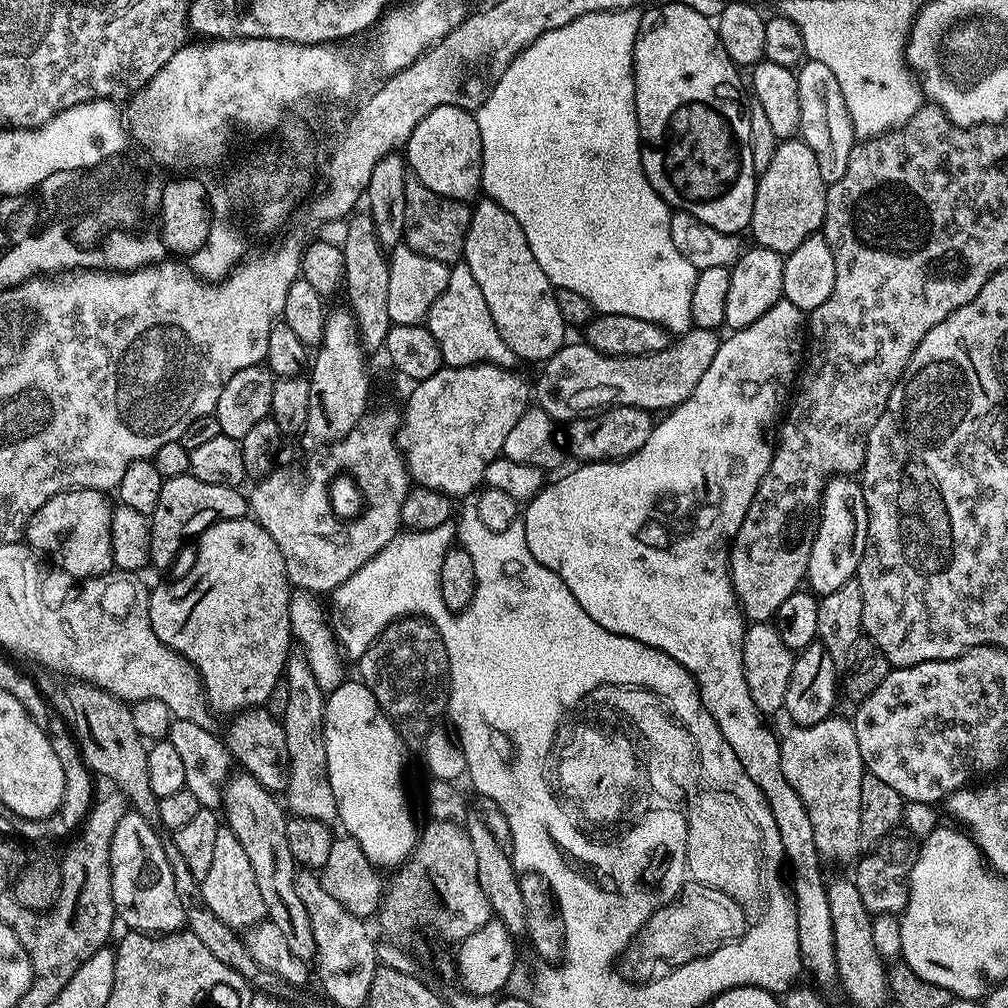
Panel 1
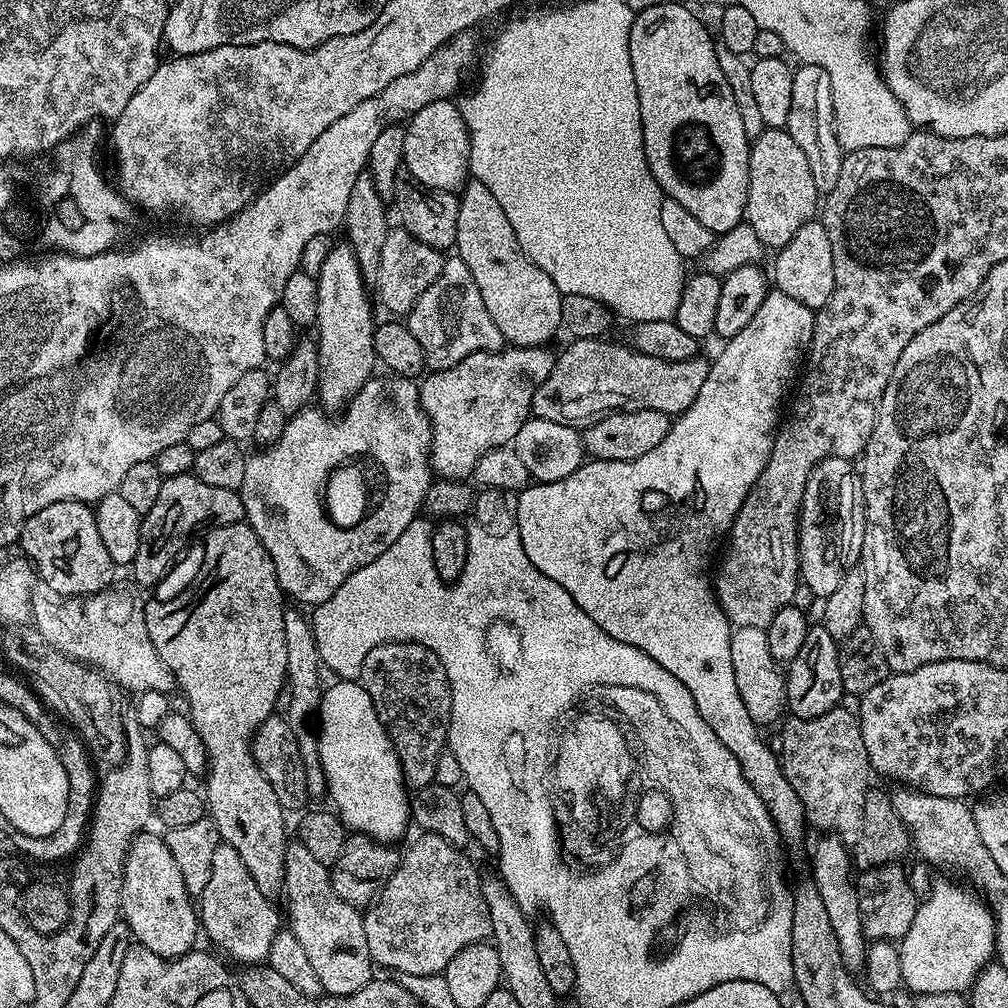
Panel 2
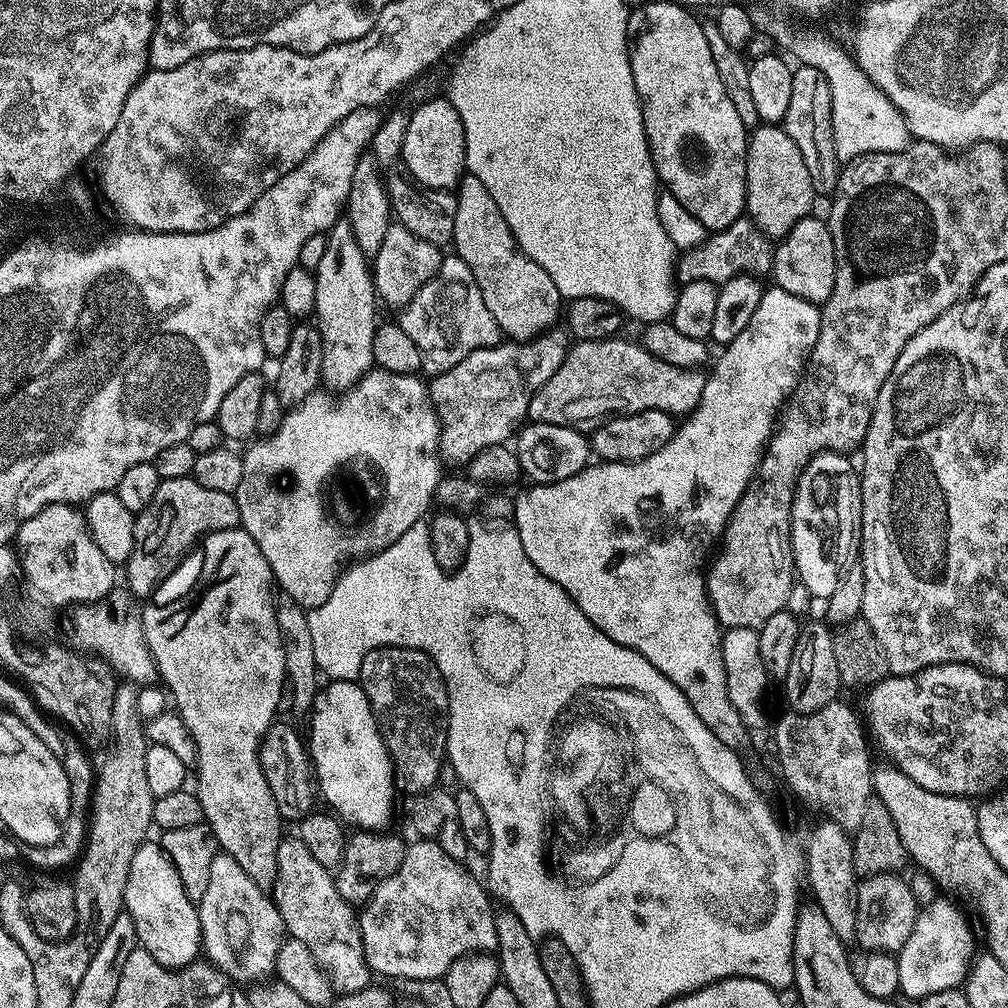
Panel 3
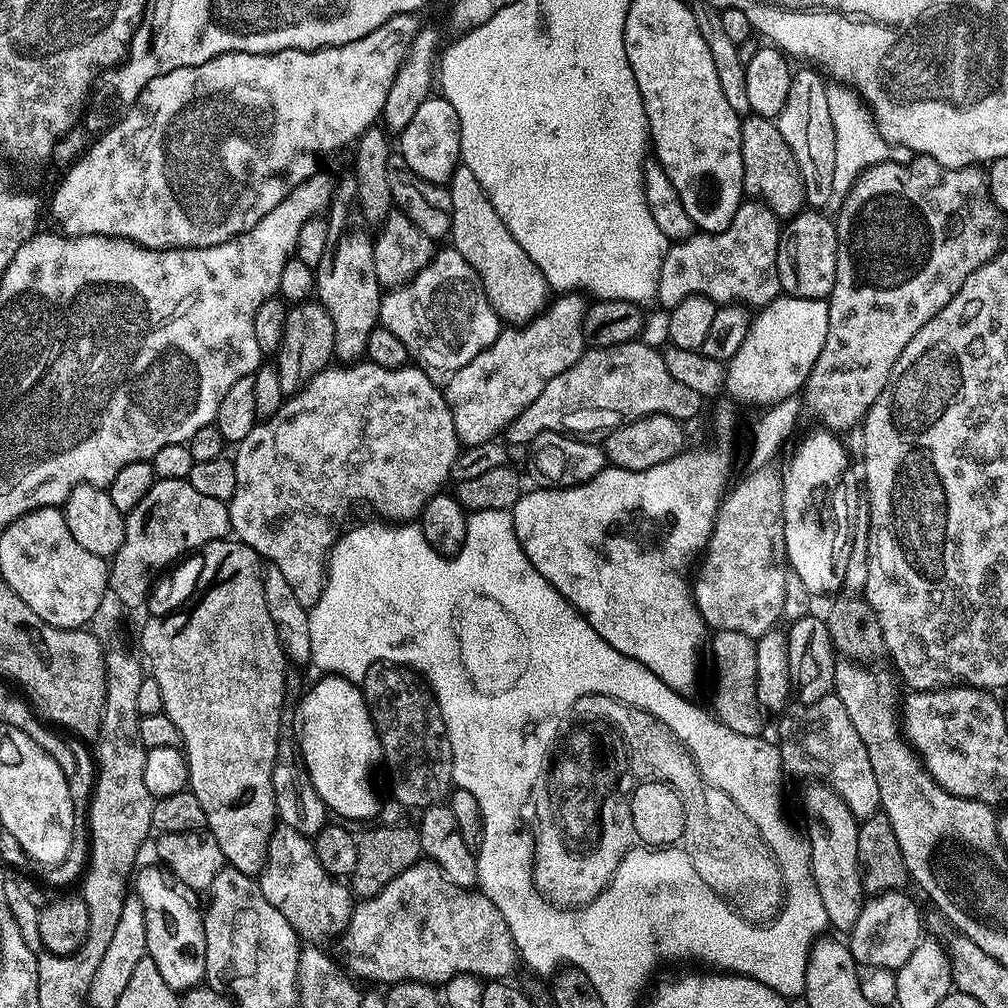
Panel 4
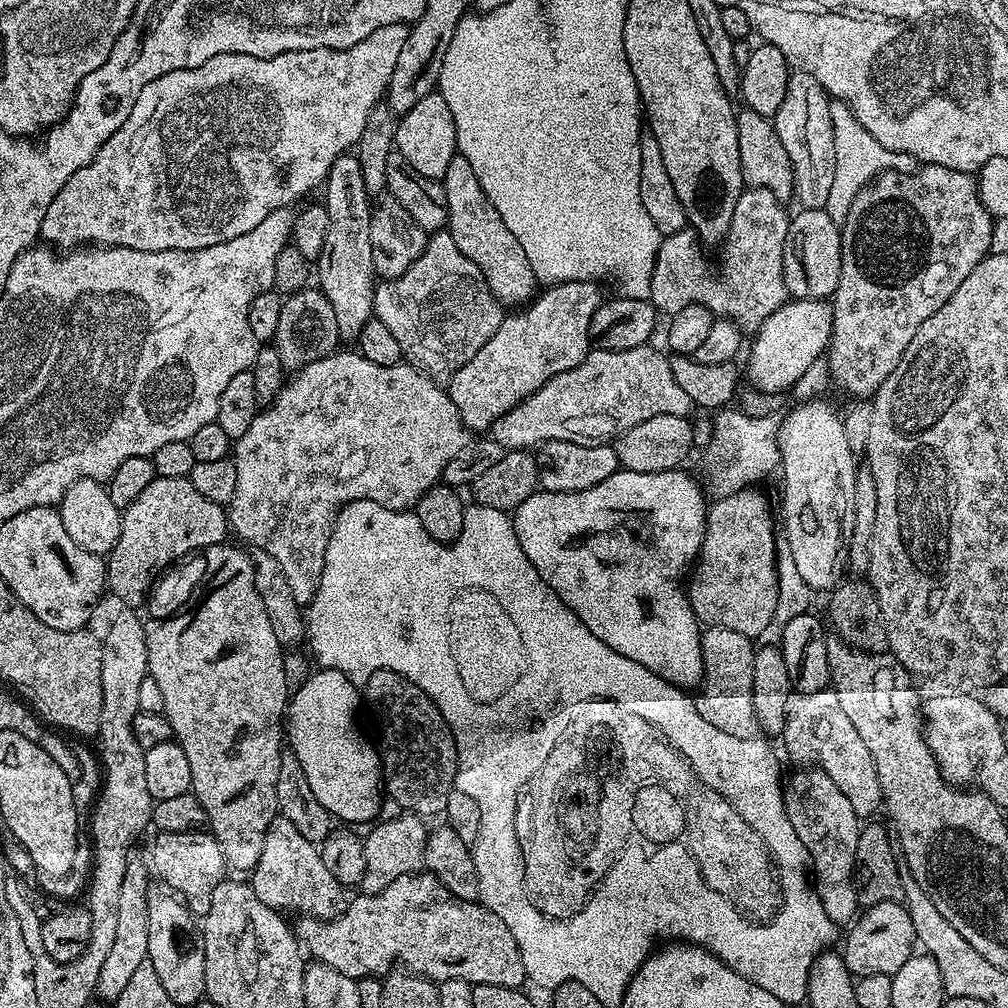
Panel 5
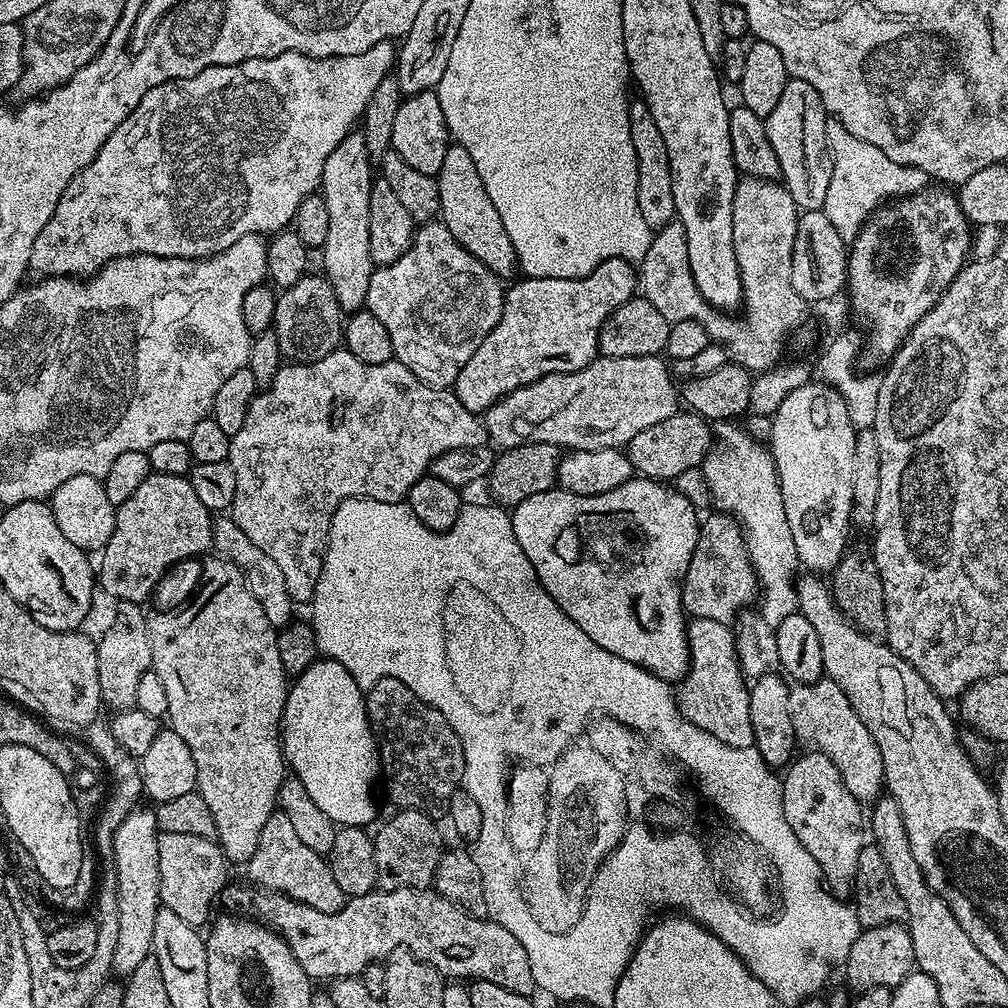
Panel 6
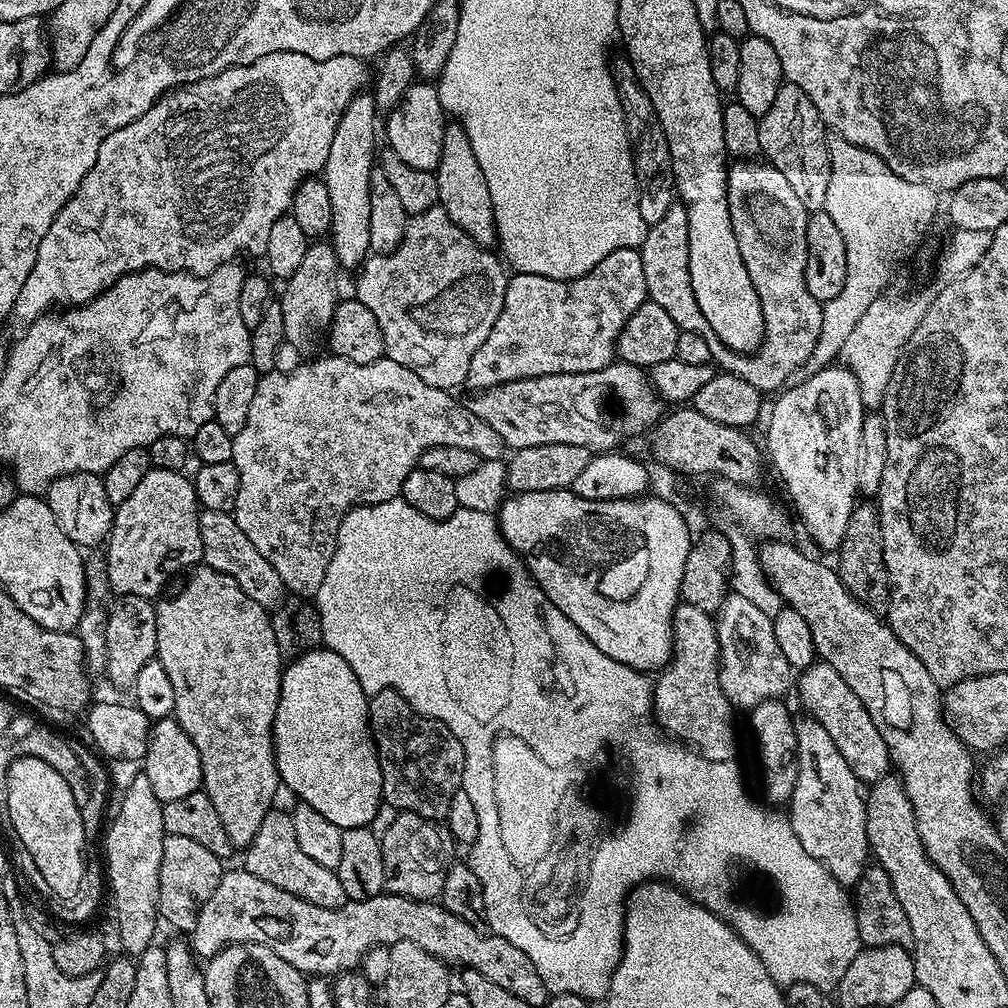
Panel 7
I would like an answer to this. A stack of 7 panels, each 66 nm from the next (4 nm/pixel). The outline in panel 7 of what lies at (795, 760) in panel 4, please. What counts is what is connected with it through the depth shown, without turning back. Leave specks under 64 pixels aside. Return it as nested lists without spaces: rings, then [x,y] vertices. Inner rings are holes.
[[[817,662],[799,673],[798,688],[799,684],[801,702],[808,707],[807,711],[815,720],[822,722],[822,726],[826,726],[826,734],[830,734],[830,738],[834,738],[834,746],[838,746],[838,750],[842,750],[842,758],[846,758],[846,762],[850,762],[850,770],[854,770],[861,785],[871,786],[883,776],[889,775],[890,757],[886,742],[882,742],[882,734],[878,734],[878,726],[874,726],[874,718],[870,718],[870,714],[866,710],[866,706],[862,706],[858,694],[854,694],[854,690],[850,690],[850,686],[846,686],[842,674],[838,674],[838,670],[834,670],[834,666]]]

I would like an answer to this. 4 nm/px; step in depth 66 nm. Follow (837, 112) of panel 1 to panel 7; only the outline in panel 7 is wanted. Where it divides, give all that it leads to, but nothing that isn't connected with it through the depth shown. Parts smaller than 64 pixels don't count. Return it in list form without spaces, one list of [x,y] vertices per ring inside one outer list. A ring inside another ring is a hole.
[[[785,82],[780,85],[770,110],[759,121],[758,142],[763,159],[786,177],[809,213],[821,211],[826,202],[826,186],[830,186],[830,158],[828,136],[814,102],[806,98],[801,88]]]

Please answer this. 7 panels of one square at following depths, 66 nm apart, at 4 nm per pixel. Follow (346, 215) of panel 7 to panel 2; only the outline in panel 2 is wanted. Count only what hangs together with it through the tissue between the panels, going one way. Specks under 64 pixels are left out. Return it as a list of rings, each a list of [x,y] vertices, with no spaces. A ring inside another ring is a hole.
[[[347,242],[333,243],[330,254],[326,254],[326,262],[322,262],[322,270],[316,277],[318,286],[318,314],[314,325],[314,339],[318,346],[318,382],[316,396],[321,409],[343,409],[349,400],[358,394],[358,390],[367,380],[373,379],[378,368],[376,351],[374,350],[374,319],[372,320],[372,304],[368,301],[368,292],[364,289],[366,279],[360,272],[358,258]]]

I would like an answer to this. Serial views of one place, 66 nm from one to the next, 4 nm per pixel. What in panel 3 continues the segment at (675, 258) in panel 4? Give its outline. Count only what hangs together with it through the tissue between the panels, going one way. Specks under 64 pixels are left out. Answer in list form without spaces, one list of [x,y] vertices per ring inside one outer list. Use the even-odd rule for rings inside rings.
[[[741,218],[722,231],[711,233],[697,248],[687,249],[675,261],[674,276],[680,284],[705,280],[717,286],[735,276],[767,277],[772,270],[773,251],[773,241],[764,235],[763,229],[751,218]]]

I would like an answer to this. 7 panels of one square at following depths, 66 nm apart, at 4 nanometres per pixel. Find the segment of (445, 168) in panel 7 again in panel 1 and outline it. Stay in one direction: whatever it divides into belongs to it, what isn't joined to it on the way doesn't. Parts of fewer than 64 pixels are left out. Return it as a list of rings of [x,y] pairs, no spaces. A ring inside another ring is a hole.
[[[487,198],[477,199],[475,204],[471,209],[472,217],[466,230],[462,262],[470,266],[470,274],[474,274],[478,287],[482,290],[482,298],[486,298],[486,306],[490,306],[490,318],[494,318],[494,326],[498,326],[502,342],[510,346],[517,361],[546,361],[566,343],[566,325],[562,310],[558,310],[556,289],[552,287],[550,278],[546,278],[546,270],[538,266],[538,258],[534,258],[534,250],[530,250],[530,242],[526,242],[526,234],[522,234],[518,218],[514,218],[514,214],[510,214],[510,210],[506,210],[498,202]]]

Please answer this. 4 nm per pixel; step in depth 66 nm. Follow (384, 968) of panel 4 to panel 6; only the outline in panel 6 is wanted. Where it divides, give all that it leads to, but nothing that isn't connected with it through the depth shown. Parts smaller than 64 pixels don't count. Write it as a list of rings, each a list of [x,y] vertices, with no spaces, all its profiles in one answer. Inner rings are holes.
[[[229,887],[227,891],[223,893],[222,900],[225,900],[229,904],[229,909],[240,910],[236,908],[244,907],[248,908],[252,904],[251,915],[255,917],[259,923],[263,924],[265,928],[271,928],[272,931],[285,940],[290,946],[290,950],[294,954],[294,958],[298,958],[298,966],[302,966],[302,970],[306,970],[306,974],[312,977],[313,981],[331,982],[341,976],[354,976],[359,977],[365,970],[366,966],[375,964],[377,962],[384,962],[391,957],[392,953],[398,951],[409,952],[414,954],[422,962],[426,962],[430,966],[434,966],[440,975],[445,978],[467,978],[469,981],[474,980],[489,980],[494,982],[498,986],[506,986],[506,990],[514,990],[514,994],[522,994],[523,996],[531,997],[533,993],[537,991],[536,983],[534,982],[534,974],[530,970],[530,958],[526,958],[526,950],[522,950],[522,942],[518,942],[518,938],[514,938],[514,934],[510,934],[510,930],[506,930],[502,926],[498,926],[492,919],[482,916],[472,916],[469,912],[462,911],[457,904],[451,904],[444,896],[439,896],[435,890],[431,887],[427,888],[395,888],[389,892],[383,890],[373,890],[362,894],[361,896],[351,897],[342,906],[342,910],[337,912],[319,912],[314,910],[314,906],[306,906],[302,902],[297,900],[291,900],[289,896],[281,896],[279,892],[269,892],[267,890],[261,891],[261,896],[256,896],[252,900],[252,896],[244,888],[232,888]]]

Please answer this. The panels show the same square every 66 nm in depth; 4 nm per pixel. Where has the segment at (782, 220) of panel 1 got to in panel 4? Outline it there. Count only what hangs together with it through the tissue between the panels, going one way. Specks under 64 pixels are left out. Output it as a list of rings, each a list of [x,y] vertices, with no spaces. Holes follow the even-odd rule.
[[[749,115],[743,117],[740,133],[745,193],[753,201],[765,204],[777,218],[795,216],[805,207],[804,179],[790,146],[786,146],[786,138],[782,138],[779,123],[761,116]]]

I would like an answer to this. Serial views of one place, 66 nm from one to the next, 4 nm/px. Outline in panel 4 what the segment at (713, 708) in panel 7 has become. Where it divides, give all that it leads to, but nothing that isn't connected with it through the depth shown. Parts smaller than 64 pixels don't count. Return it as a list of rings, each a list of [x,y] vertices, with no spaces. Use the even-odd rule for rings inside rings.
[[[734,630],[716,632],[711,637],[712,660],[716,663],[716,708],[715,715],[730,730],[747,736],[761,735],[765,730],[765,713],[758,700],[758,654],[756,640]],[[764,715],[764,716],[763,716]]]

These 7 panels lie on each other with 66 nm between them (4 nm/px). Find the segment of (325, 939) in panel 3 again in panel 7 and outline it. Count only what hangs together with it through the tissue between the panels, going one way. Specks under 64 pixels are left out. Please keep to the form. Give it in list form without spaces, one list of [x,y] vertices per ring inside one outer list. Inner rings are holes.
[[[273,810],[266,814],[266,818],[262,818],[262,826],[258,826],[258,834],[254,834],[254,842],[248,844],[243,856],[242,867],[250,874],[262,878],[262,882],[270,882],[270,886],[278,886],[278,890],[286,890],[286,894],[314,902],[314,906],[341,908],[349,901],[335,871],[318,866],[318,862],[314,862],[314,858],[307,856],[298,846],[294,822],[287,811]]]

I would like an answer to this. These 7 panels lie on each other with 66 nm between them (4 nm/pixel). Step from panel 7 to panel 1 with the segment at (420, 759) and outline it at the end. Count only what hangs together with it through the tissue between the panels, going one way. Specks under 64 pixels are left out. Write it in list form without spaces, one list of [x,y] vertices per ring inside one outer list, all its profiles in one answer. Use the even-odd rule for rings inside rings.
[[[404,618],[389,624],[360,656],[358,667],[359,679],[374,694],[405,745],[419,745],[439,721],[436,719],[448,712],[448,655],[430,622]]]

